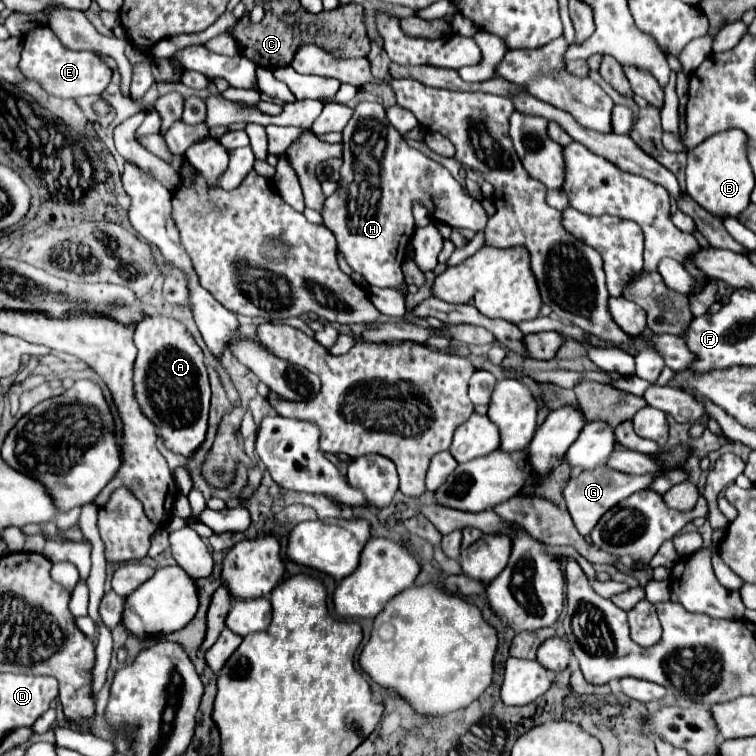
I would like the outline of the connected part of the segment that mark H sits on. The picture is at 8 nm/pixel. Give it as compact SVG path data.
M360 102L344 130L344 164L338 188L324 204L324 224L336 236L340 252L344 252L354 272L362 274L370 286L396 288L406 296L402 274L406 242L414 234L412 202L422 202L434 220L452 228L468 228L480 232L486 228L488 214L480 202L464 194L452 174L410 148L396 128L388 122L378 102Z

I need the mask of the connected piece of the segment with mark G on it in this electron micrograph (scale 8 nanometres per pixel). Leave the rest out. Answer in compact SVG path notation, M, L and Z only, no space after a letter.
M598 466L594 470L586 470L586 472L580 472L578 476L572 476L568 480L568 486L564 488L564 500L580 536L588 536L592 528L598 524L598 520L604 516L604 512L608 512L612 506L632 496L634 492L646 490L654 480L656 480L656 474L636 476L636 474L624 474L624 472L612 470L608 466Z

